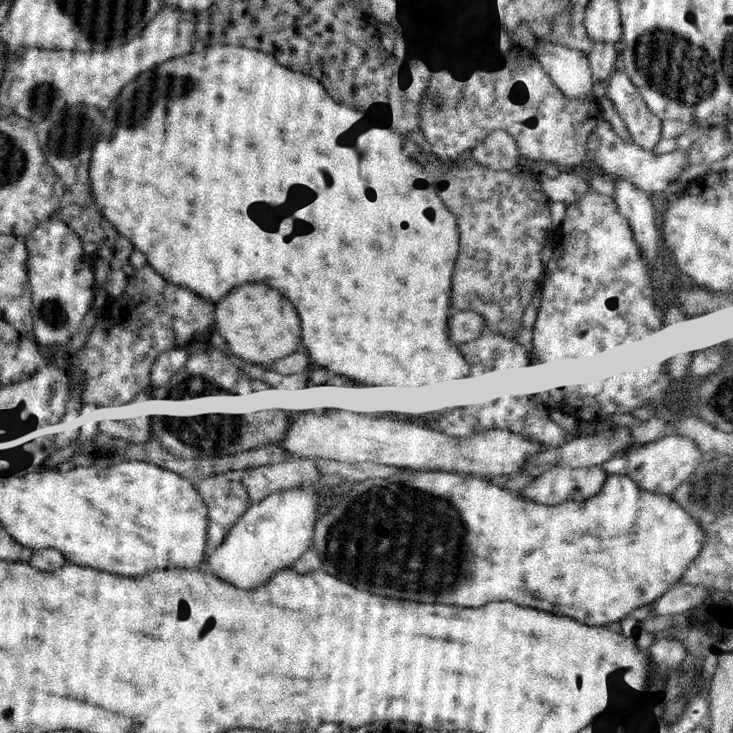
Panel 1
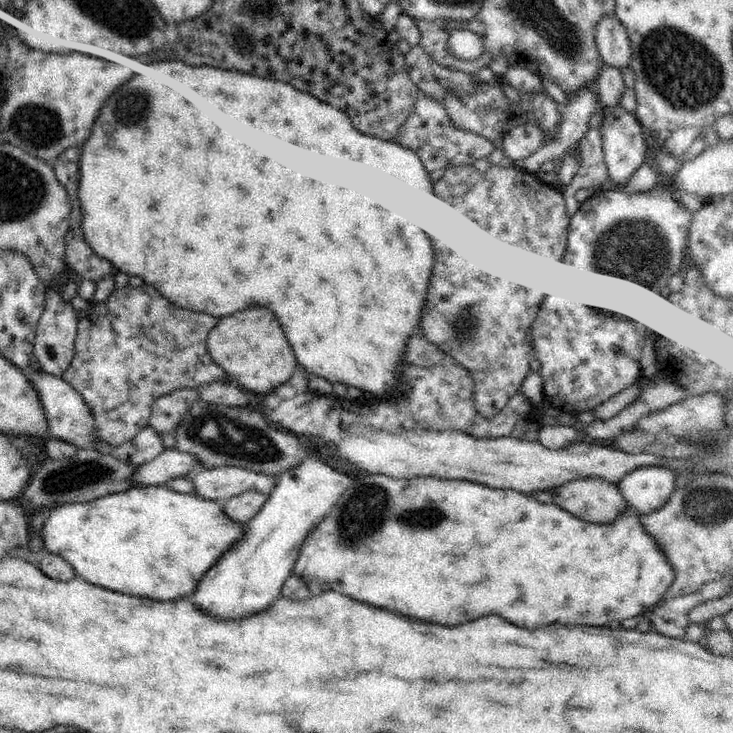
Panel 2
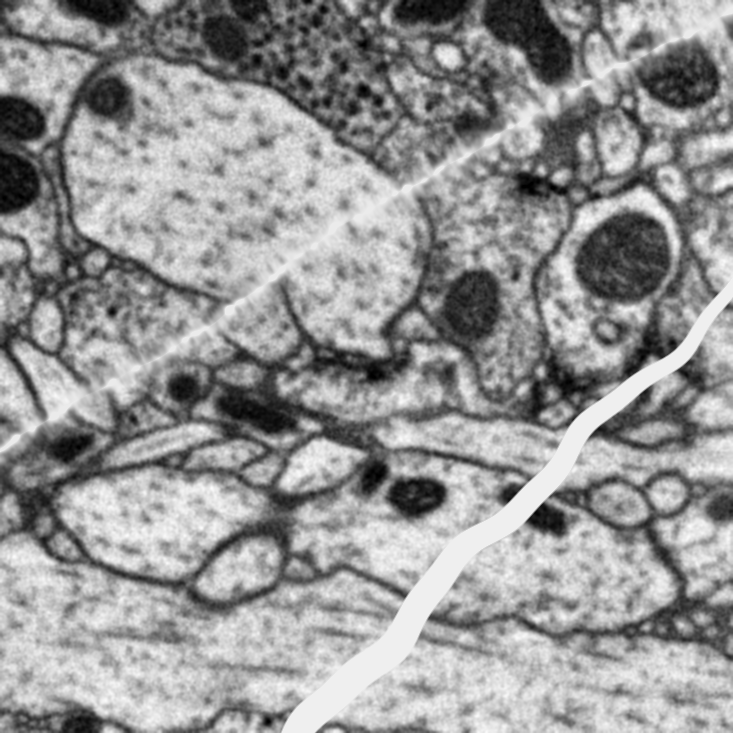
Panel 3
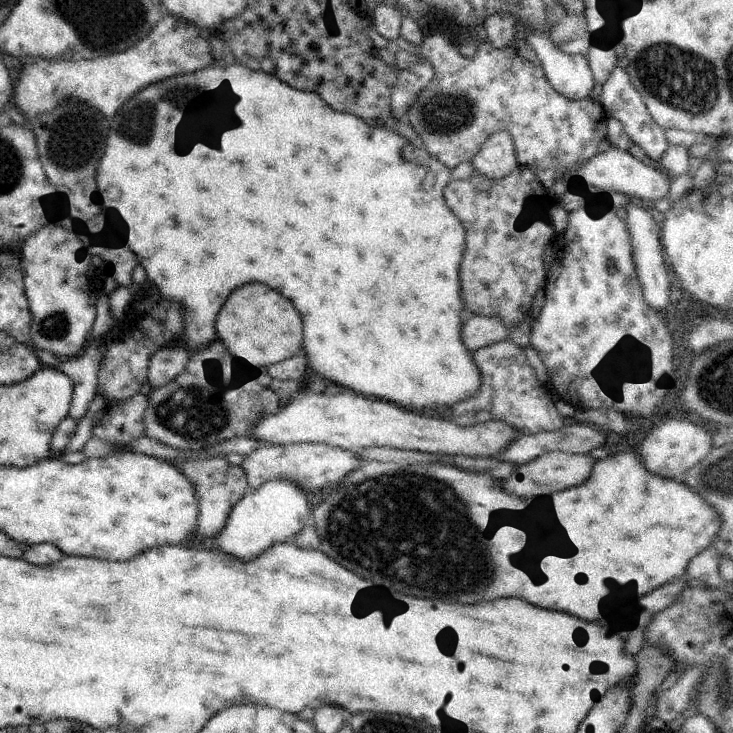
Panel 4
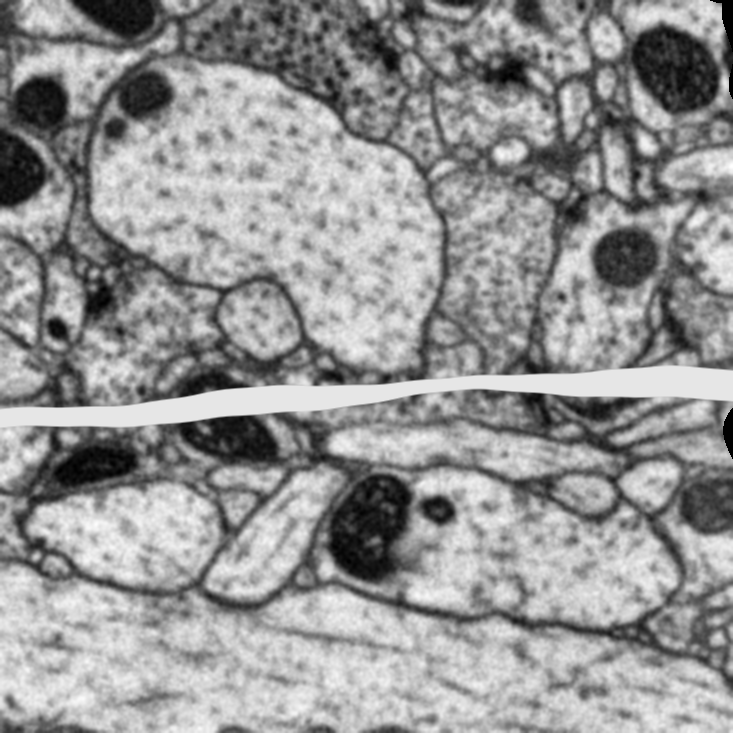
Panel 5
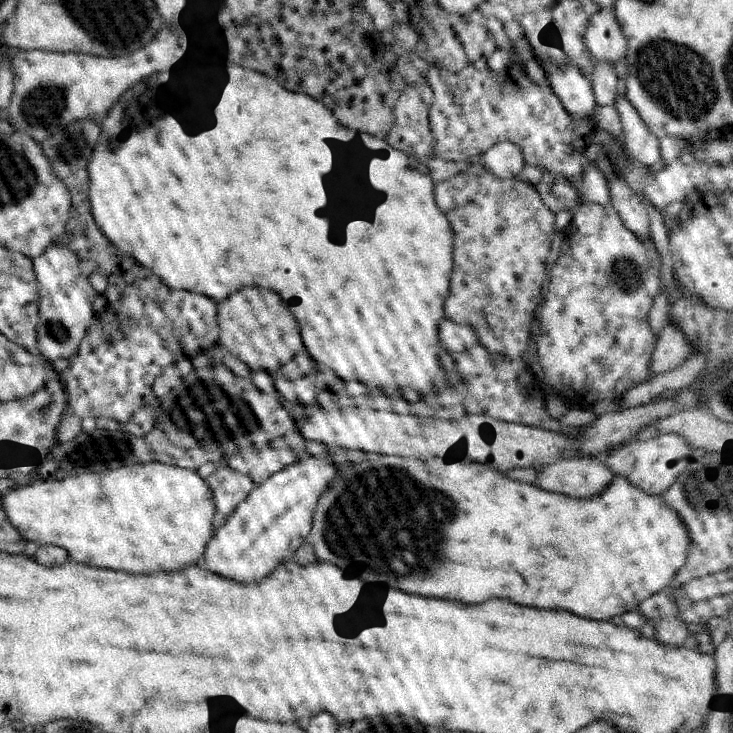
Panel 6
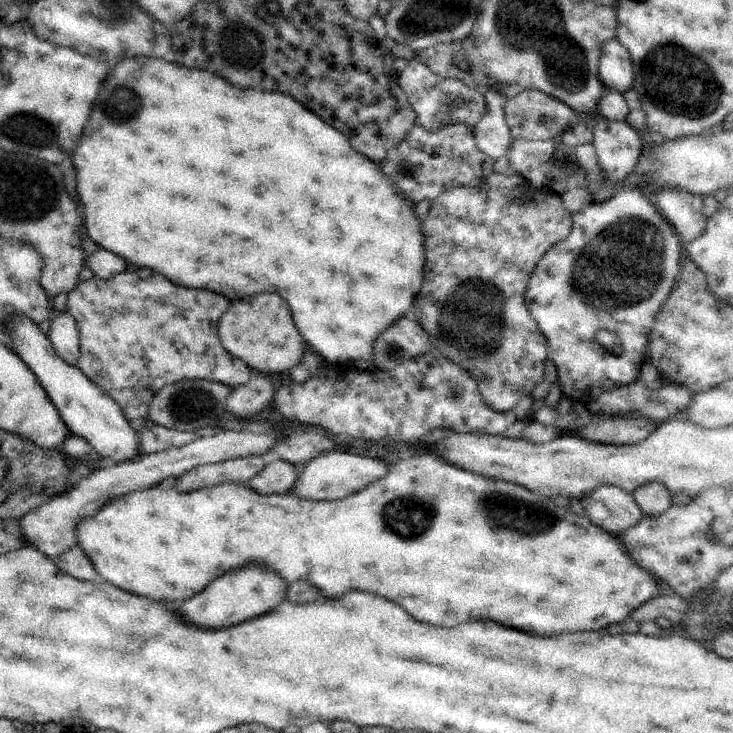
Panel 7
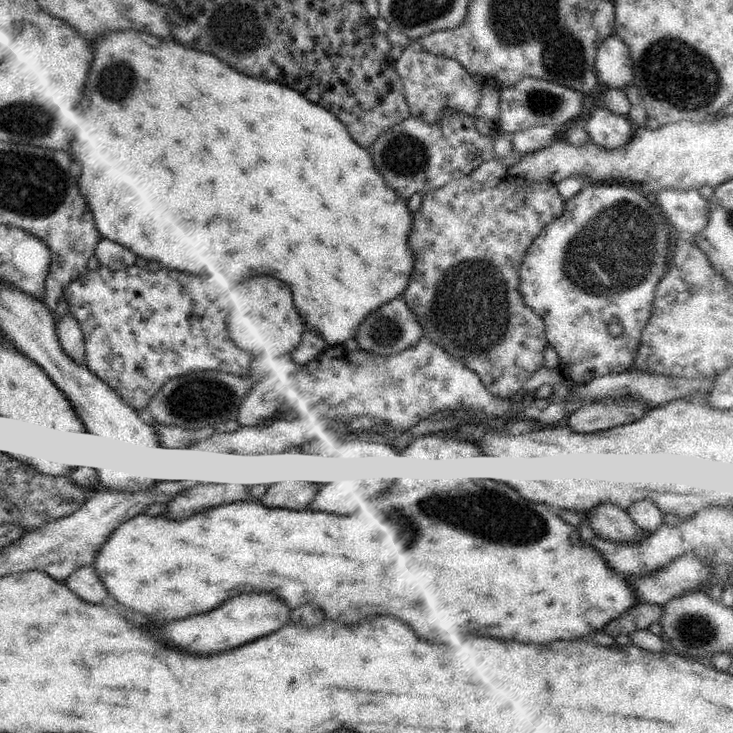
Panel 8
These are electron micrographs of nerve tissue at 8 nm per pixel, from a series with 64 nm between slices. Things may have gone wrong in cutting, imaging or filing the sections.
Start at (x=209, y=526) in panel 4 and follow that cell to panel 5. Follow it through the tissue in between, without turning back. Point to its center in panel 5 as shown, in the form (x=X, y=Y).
(x=237, y=506)

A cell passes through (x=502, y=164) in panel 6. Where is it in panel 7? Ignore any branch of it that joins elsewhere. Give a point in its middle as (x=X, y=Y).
(x=523, y=155)

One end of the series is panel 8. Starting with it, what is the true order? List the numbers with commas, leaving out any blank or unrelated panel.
8, 7, 3, 2, 5, 6, 1, 4

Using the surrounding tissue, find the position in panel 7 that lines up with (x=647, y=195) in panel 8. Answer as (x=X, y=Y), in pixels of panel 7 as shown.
(x=651, y=209)

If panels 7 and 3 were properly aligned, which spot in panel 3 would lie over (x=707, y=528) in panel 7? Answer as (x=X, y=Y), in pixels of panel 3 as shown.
(x=721, y=532)

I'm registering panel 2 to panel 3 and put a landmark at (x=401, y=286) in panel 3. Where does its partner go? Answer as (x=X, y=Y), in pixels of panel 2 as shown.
(x=395, y=313)

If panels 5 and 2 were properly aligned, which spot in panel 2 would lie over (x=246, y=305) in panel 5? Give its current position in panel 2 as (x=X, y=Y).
(x=238, y=332)

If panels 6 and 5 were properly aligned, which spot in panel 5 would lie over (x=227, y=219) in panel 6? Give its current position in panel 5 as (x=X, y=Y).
(x=227, y=212)

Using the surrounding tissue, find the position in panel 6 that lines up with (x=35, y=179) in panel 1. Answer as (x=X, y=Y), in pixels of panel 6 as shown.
(x=37, y=191)

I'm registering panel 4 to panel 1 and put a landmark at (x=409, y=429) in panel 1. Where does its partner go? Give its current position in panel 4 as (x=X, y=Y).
(x=407, y=416)

